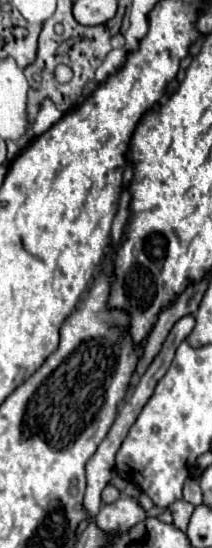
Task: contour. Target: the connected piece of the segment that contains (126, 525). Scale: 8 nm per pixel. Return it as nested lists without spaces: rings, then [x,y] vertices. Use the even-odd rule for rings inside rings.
[[[121,496],[117,502],[101,506],[95,516],[95,524],[105,532],[127,532],[141,520],[145,520],[145,512],[137,500],[129,496]]]

